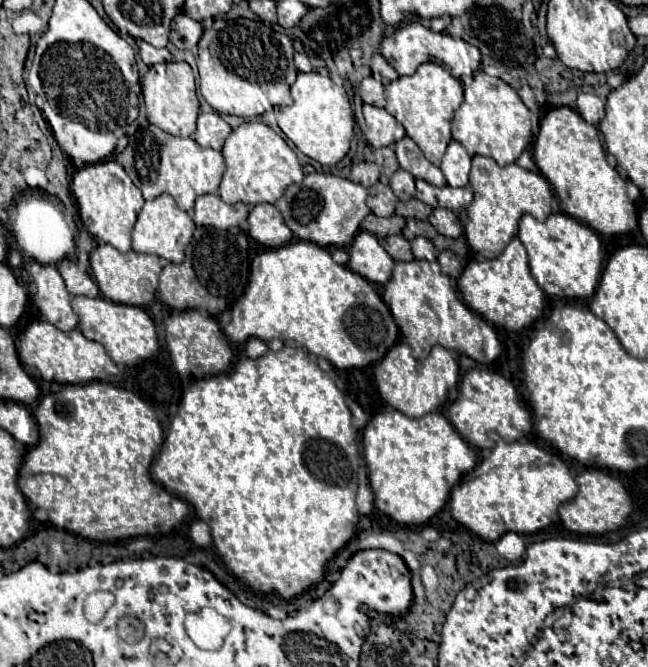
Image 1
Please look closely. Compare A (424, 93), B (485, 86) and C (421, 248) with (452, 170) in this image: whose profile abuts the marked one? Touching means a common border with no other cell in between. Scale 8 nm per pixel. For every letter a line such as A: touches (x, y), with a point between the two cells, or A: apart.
A: touches (444, 152)
B: touches (463, 146)
C: apart

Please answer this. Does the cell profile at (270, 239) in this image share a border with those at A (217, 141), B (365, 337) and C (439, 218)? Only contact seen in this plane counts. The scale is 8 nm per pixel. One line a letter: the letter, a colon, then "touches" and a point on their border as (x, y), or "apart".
A: apart
B: touches (281, 245)
C: apart

